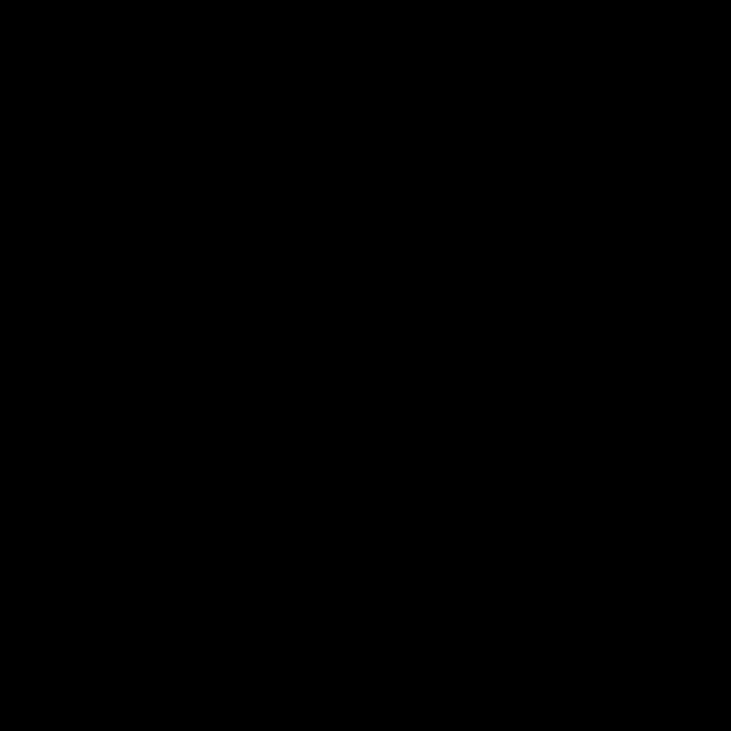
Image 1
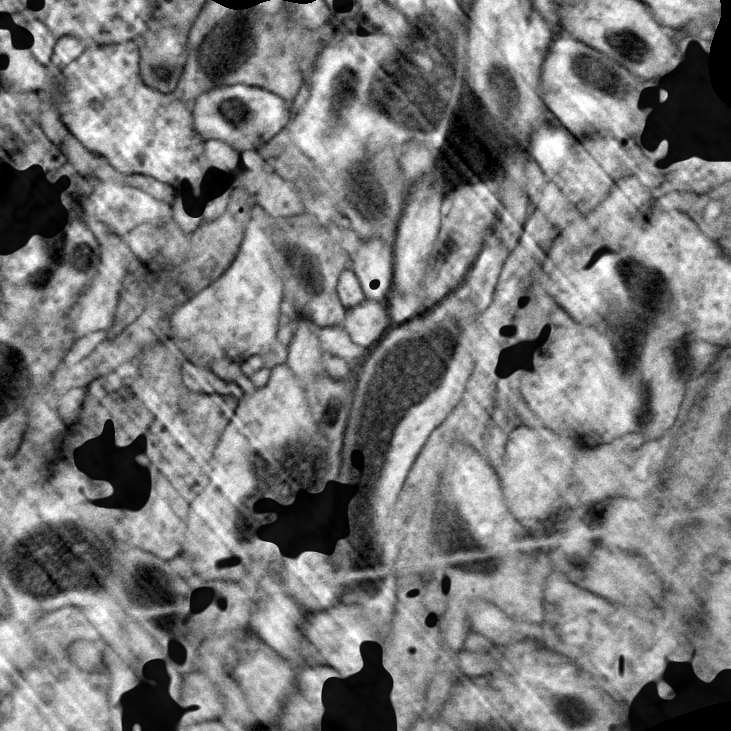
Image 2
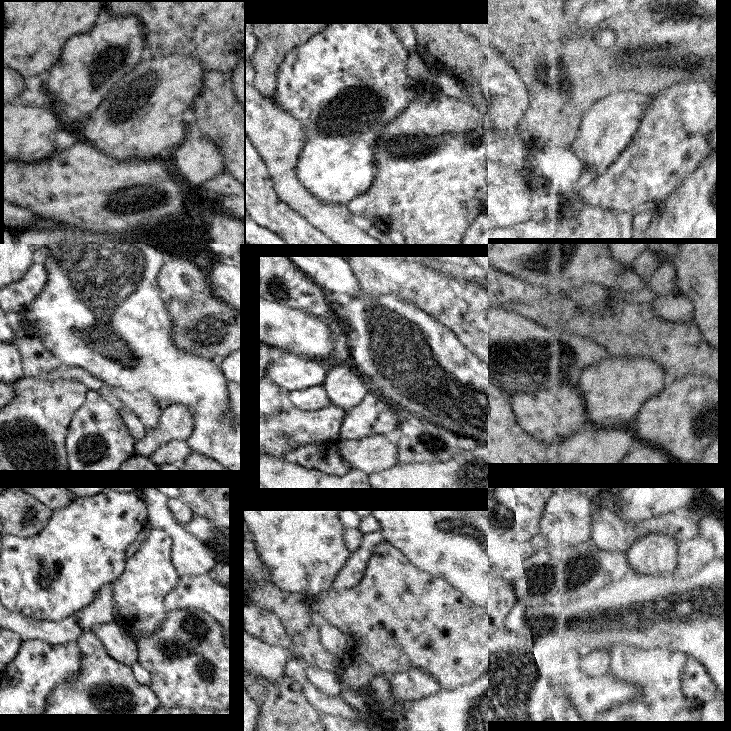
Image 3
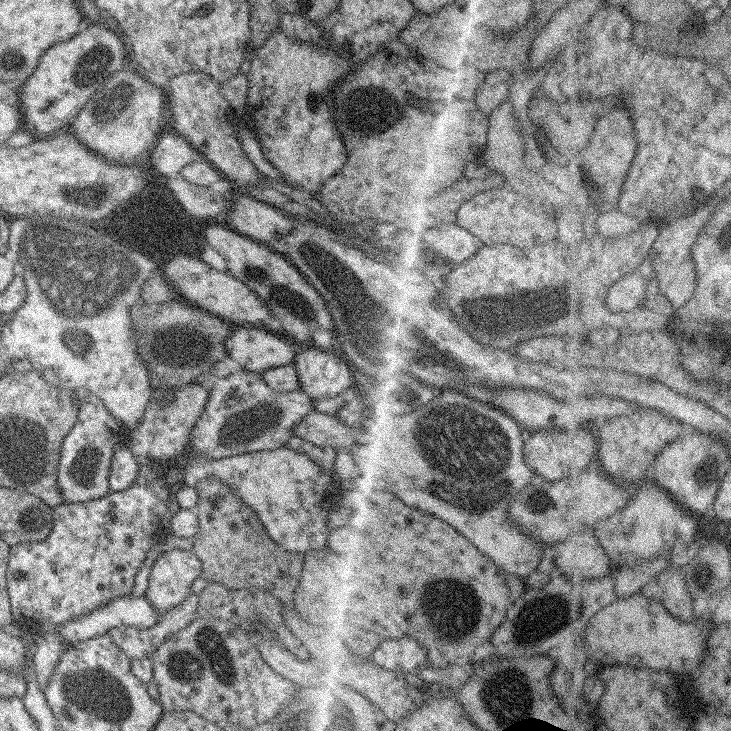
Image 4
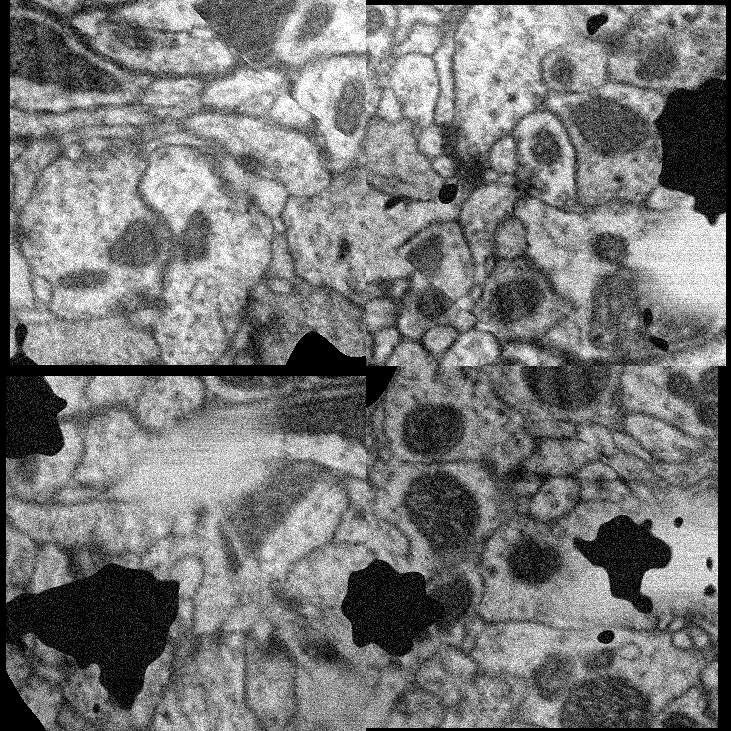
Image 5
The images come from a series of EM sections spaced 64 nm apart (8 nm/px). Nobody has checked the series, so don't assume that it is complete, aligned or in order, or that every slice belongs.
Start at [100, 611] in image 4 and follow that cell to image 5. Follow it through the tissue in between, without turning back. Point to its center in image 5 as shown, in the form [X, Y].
[425, 37]

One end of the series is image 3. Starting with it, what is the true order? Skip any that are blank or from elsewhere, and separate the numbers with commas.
3, 2, 5, 4

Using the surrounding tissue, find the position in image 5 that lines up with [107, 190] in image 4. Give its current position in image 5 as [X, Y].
[312, 24]

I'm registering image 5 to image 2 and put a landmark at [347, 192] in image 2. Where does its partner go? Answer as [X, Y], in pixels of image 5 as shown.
[505, 286]

